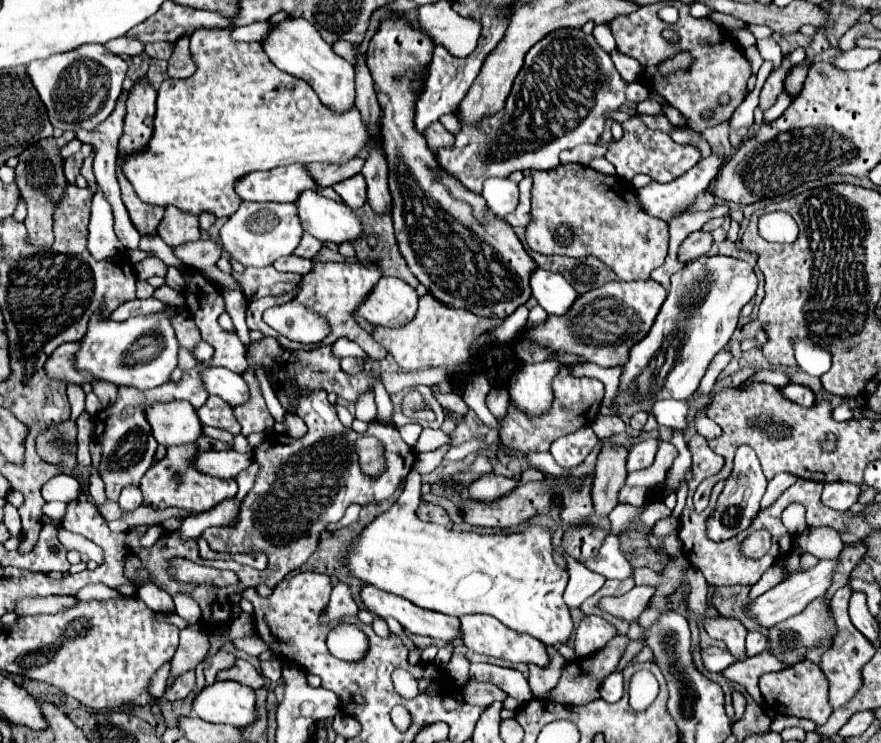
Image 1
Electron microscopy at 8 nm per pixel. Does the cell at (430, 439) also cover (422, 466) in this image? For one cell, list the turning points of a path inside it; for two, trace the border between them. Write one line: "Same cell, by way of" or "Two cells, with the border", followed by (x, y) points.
Two cells, with the border (417, 456), (423, 454), (423, 452), (430, 452), (436, 450), (437, 448), (440, 448), (441, 446), (450, 445)

